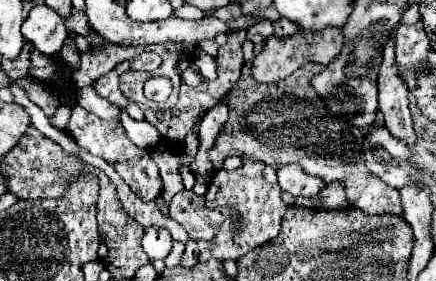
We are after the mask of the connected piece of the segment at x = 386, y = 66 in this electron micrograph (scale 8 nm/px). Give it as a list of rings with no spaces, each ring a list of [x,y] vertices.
[[[392,39],[384,45],[384,59],[380,65],[378,75],[378,103],[380,113],[384,117],[386,129],[392,131],[392,135],[406,143],[406,147],[416,145],[416,133],[412,129],[412,117],[408,109],[408,89],[400,83],[396,65],[394,65],[394,47]]]

